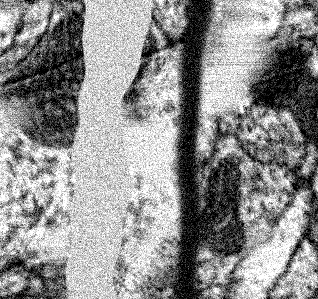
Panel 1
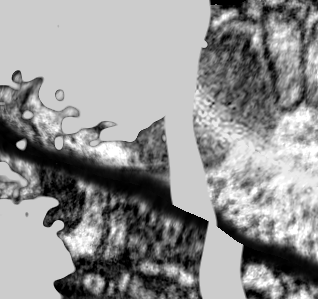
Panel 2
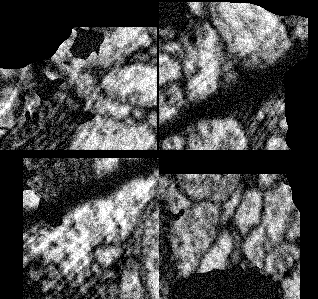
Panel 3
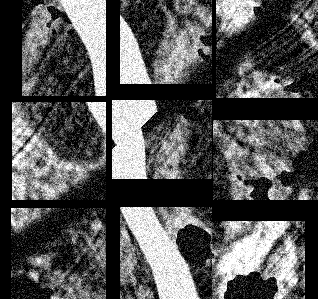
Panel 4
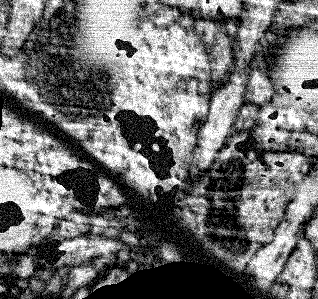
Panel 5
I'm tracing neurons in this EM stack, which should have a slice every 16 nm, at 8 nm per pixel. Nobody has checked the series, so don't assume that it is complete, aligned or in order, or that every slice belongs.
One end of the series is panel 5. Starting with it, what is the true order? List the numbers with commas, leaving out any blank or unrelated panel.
5, 1, 4, 3, 2

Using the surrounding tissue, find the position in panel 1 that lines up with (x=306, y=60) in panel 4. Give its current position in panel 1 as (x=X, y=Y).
(x=303, y=87)

